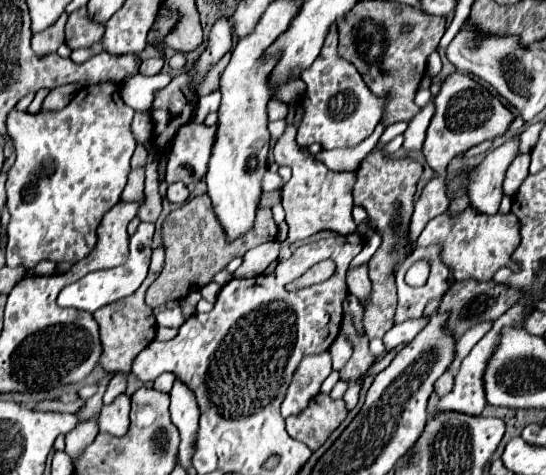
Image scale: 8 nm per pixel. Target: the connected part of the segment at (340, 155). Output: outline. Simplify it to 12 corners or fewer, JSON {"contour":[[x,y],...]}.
{"contour":[[385,127],[356,147],[322,151],[314,157],[330,171],[356,171],[358,163],[374,149]]}

